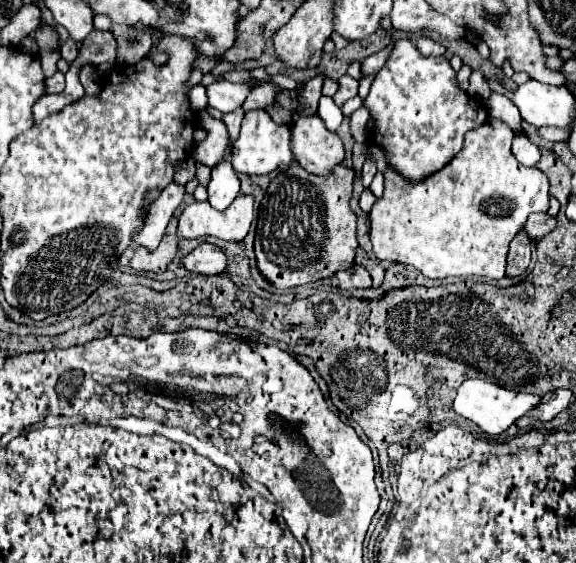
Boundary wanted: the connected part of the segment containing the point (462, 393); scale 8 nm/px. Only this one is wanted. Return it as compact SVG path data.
M467 379L463 381L463 385L457 391L453 409L455 413L459 413L461 417L473 421L479 429L483 429L489 435L499 435L503 431L507 431L519 417L523 417L527 411L535 409L539 405L541 397L535 395L527 395L527 393L515 393L515 391L507 391L495 383L489 381L481 381L481 379Z

